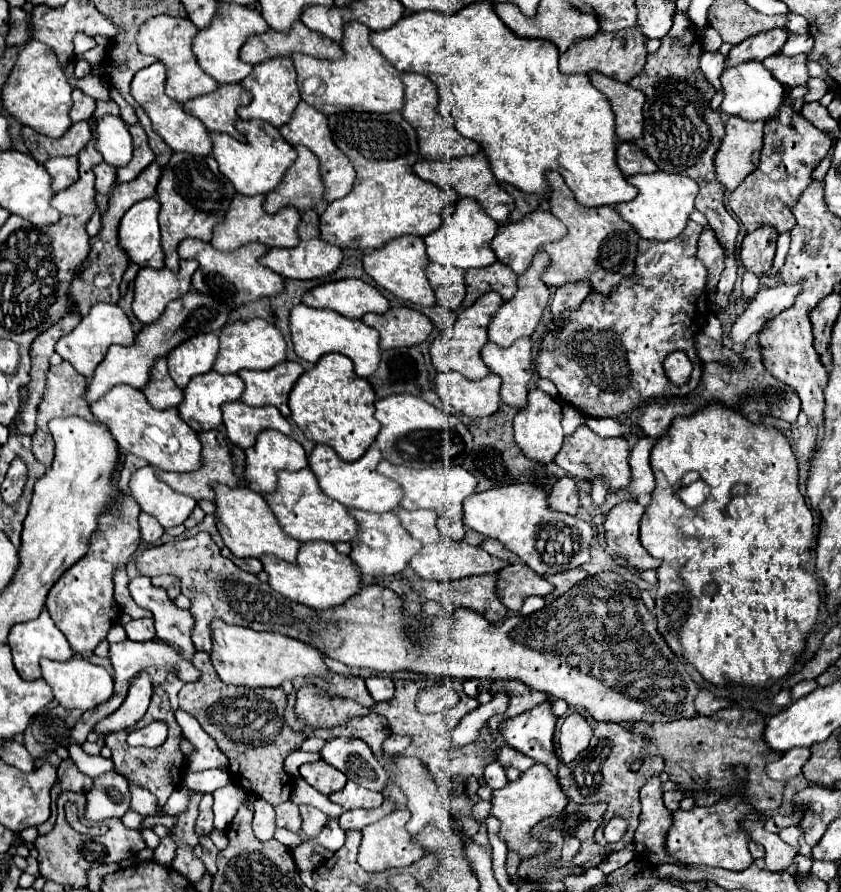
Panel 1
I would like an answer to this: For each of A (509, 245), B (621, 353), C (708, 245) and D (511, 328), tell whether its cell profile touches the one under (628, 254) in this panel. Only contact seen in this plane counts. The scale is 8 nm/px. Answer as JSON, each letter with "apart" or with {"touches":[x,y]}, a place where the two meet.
{"A":{"touches":[560,222]},"B":{"touches":[625,278]},"C":"apart","D":{"touches":[546,267]}}

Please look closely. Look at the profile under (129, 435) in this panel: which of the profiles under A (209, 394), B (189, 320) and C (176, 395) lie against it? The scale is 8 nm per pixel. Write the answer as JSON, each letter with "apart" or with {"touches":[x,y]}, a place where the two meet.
{"A":{"touches":[185,421]},"B":{"touches":[112,387]},"C":{"touches":[152,405]}}

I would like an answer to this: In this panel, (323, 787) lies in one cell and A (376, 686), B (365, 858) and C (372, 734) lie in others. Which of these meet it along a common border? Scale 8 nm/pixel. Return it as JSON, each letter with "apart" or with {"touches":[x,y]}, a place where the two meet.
{"A":"apart","B":"apart","C":"apart"}

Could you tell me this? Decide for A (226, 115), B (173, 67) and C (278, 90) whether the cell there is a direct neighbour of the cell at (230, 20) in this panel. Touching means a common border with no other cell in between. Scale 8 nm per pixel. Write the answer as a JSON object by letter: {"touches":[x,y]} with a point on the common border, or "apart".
{"A":{"touches":[229,83]},"B":{"touches":[197,60]},"C":{"touches":[247,76]}}

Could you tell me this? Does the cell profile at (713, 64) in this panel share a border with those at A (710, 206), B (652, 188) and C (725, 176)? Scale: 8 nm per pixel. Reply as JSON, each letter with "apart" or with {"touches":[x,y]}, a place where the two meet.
{"A":{"touches":[704,74]},"B":"apart","C":"apart"}

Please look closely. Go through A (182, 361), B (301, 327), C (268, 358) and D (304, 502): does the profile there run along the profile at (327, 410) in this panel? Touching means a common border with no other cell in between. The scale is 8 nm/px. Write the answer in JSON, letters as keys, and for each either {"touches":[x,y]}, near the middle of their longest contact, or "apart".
{"A":"apart","B":{"touches":[343,355]},"C":"apart","D":"apart"}

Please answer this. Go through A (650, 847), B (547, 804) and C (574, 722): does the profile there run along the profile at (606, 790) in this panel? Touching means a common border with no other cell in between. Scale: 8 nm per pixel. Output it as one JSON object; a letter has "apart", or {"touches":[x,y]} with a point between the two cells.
{"A":{"touches":[640,805]},"B":{"touches":[562,789]},"C":{"touches":[582,749]}}

